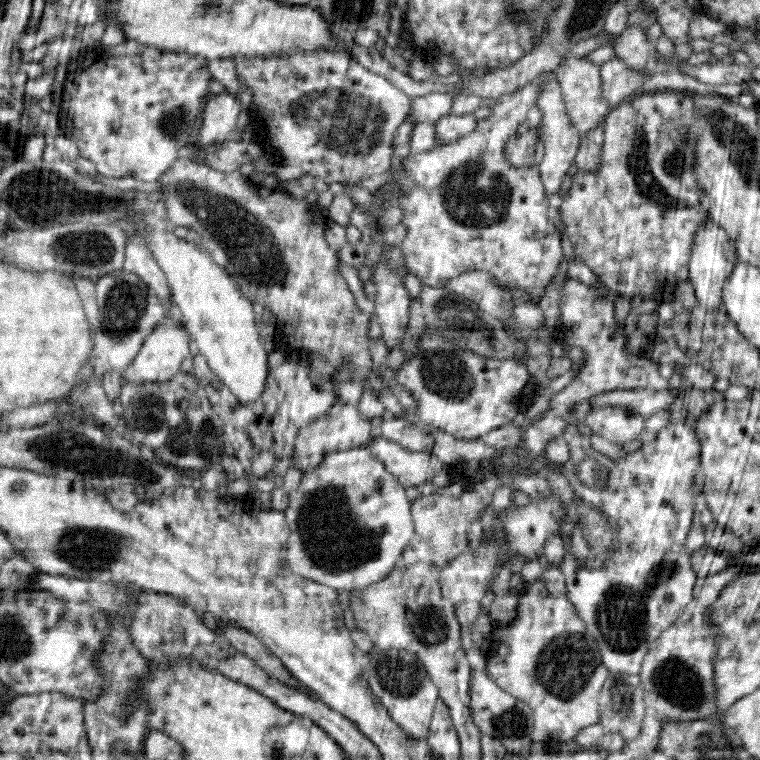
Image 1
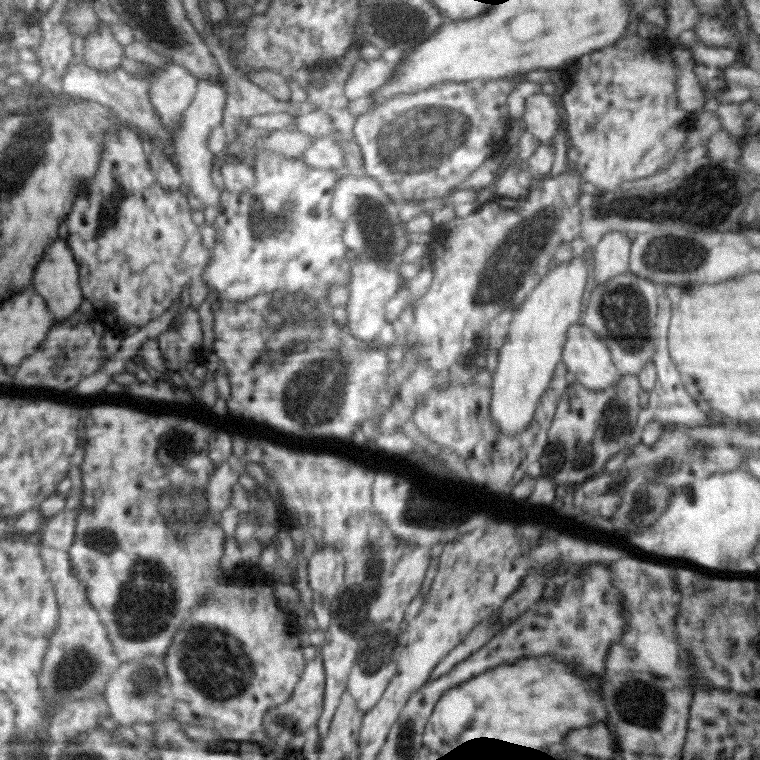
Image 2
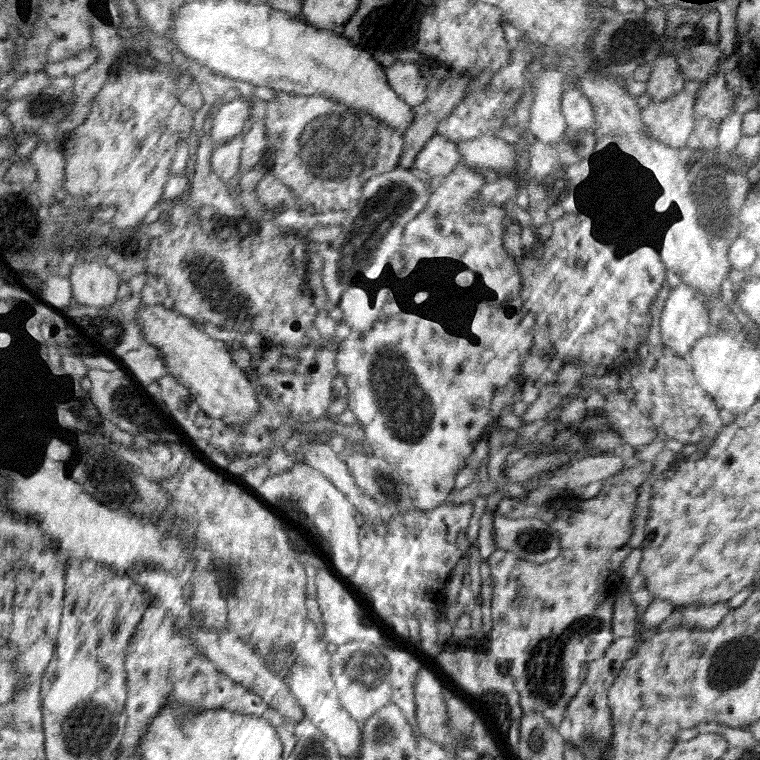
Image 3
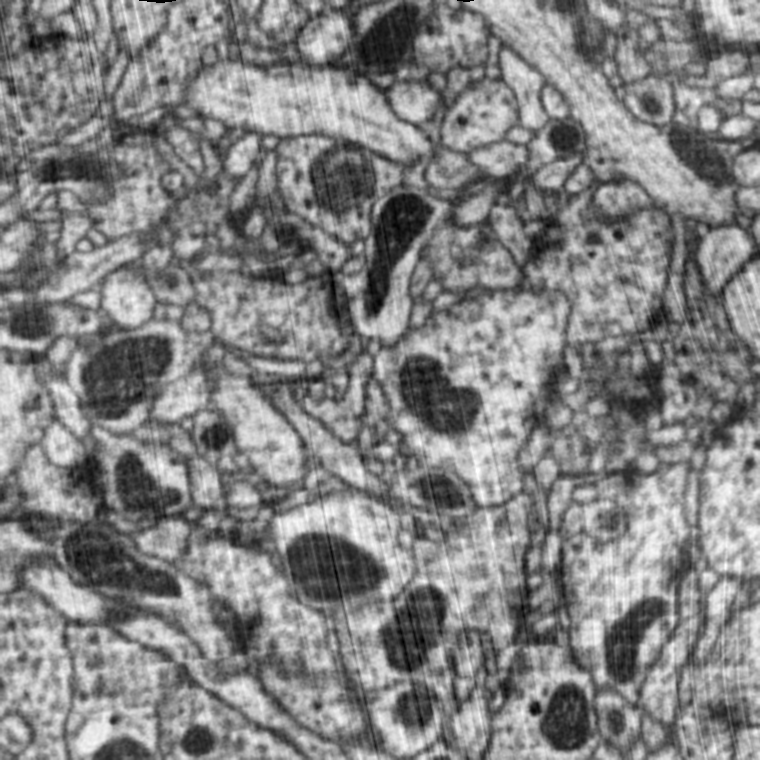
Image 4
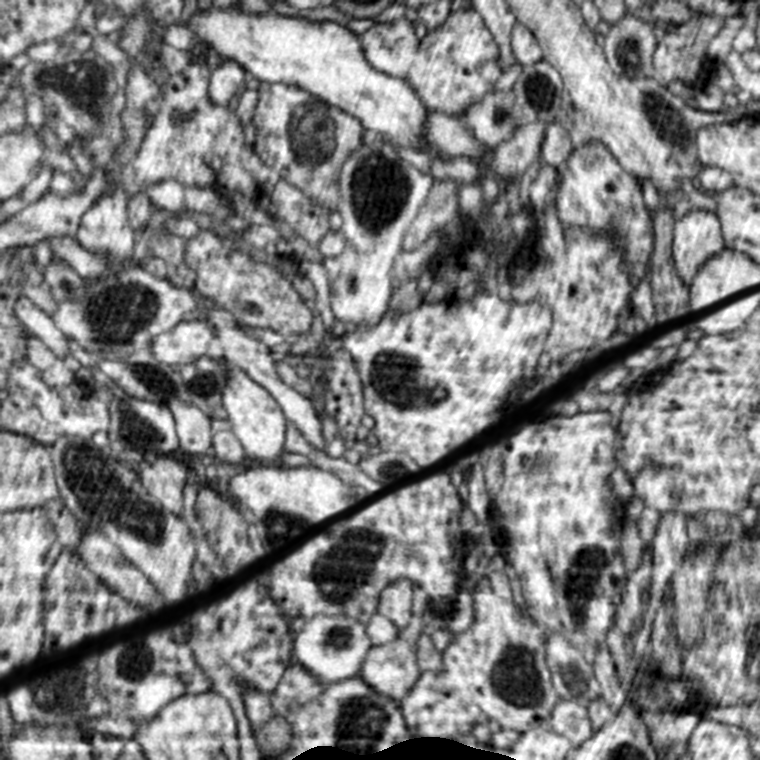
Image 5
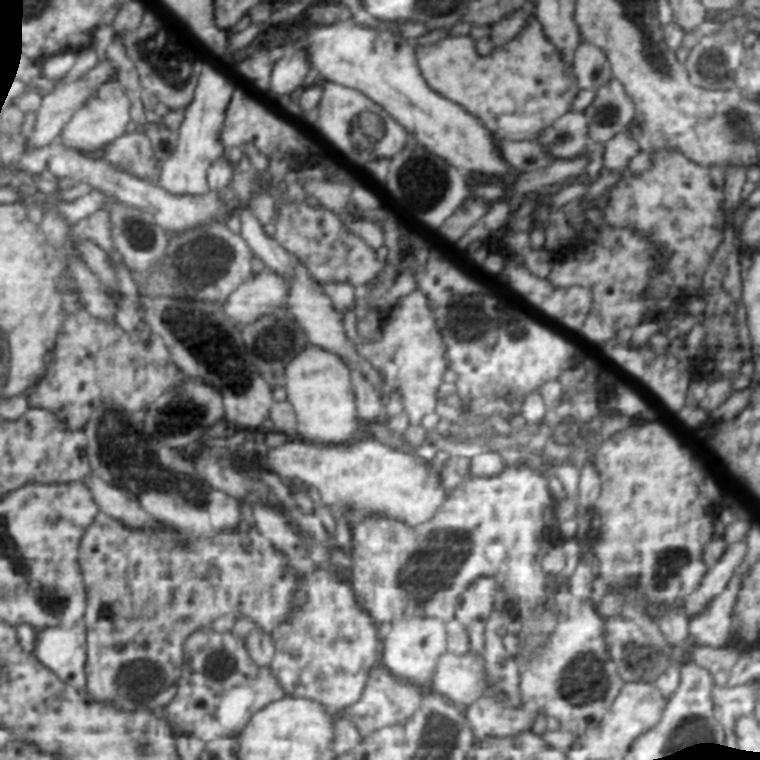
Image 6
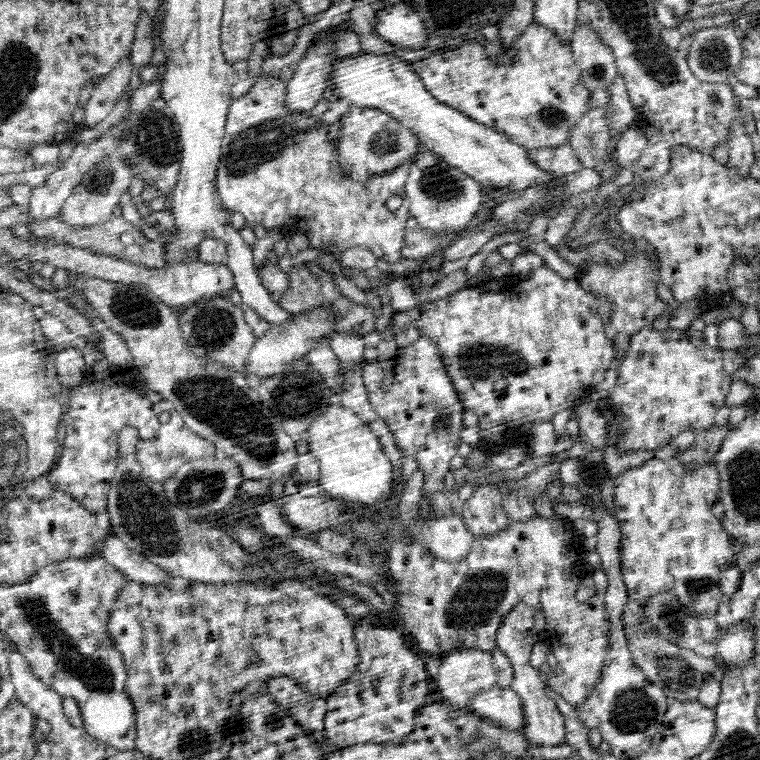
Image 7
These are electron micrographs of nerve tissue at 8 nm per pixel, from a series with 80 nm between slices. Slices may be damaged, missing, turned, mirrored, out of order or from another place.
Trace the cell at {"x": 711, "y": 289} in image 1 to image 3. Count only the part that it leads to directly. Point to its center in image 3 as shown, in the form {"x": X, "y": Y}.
{"x": 685, "y": 318}

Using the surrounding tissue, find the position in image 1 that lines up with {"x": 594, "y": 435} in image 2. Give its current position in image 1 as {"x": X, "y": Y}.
{"x": 167, "y": 427}

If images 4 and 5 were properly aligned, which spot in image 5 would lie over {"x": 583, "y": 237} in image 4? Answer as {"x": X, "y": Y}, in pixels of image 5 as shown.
{"x": 562, "y": 230}

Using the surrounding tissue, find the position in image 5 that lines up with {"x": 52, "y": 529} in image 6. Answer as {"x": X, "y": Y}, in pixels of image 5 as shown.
{"x": 8, "y": 565}

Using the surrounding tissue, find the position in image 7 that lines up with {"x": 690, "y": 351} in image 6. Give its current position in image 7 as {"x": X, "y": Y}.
{"x": 721, "y": 339}

